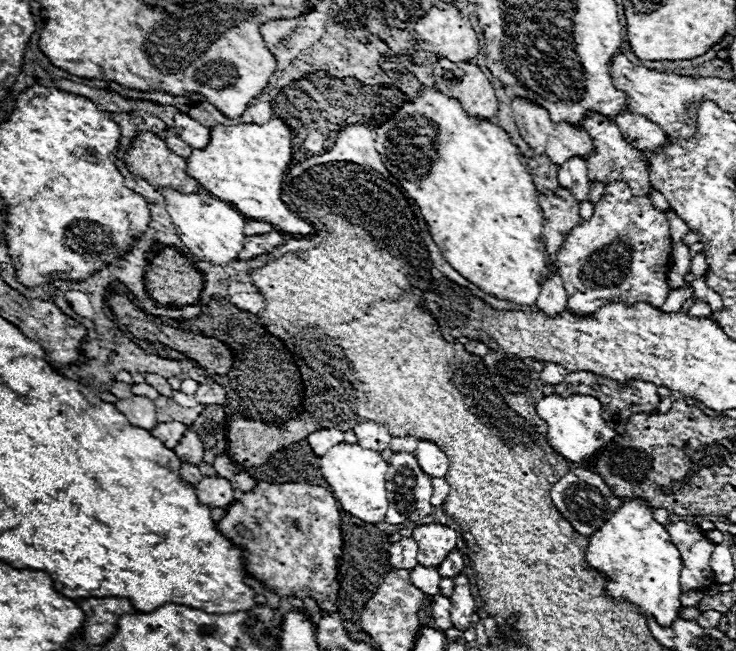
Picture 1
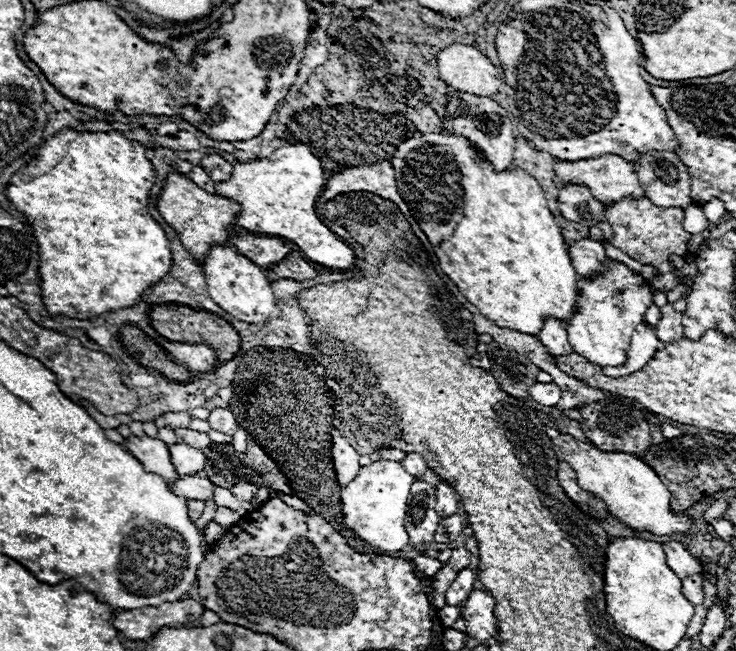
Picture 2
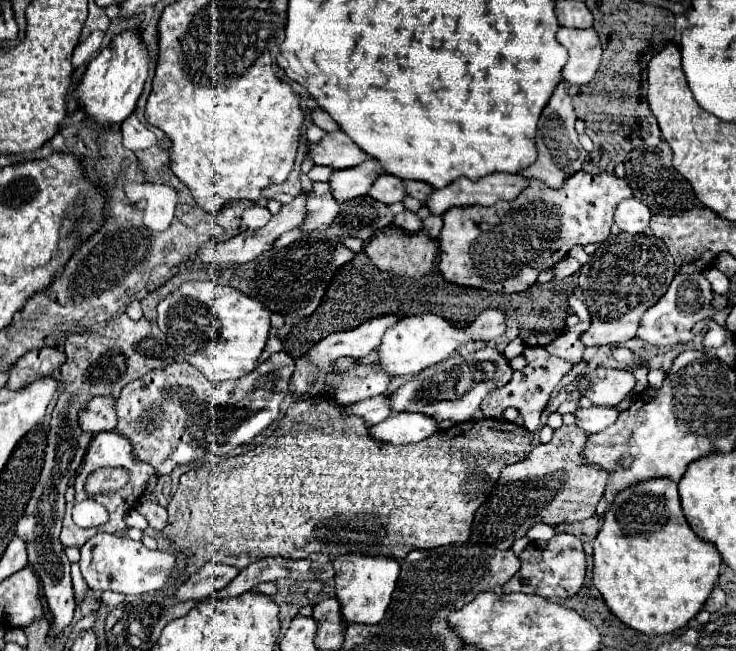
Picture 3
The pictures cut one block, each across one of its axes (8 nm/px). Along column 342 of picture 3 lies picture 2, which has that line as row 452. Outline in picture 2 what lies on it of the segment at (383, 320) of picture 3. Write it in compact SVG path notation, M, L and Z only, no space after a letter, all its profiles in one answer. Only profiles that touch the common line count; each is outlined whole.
M334 436L332 438L332 460L334 460L334 470L336 470L336 480L340 486L346 486L346 482L350 482L358 470L360 454L350 446L350 442L342 436Z

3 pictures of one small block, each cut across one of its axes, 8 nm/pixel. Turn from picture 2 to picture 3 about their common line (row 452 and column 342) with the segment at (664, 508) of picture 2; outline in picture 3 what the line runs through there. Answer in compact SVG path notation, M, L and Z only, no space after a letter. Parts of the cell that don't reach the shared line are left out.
M344 554L334 560L334 588L336 598L342 604L342 624L378 624L384 618L384 612L390 604L392 592L396 588L396 580L400 574L400 564L394 558L384 556L360 556L360 554Z

